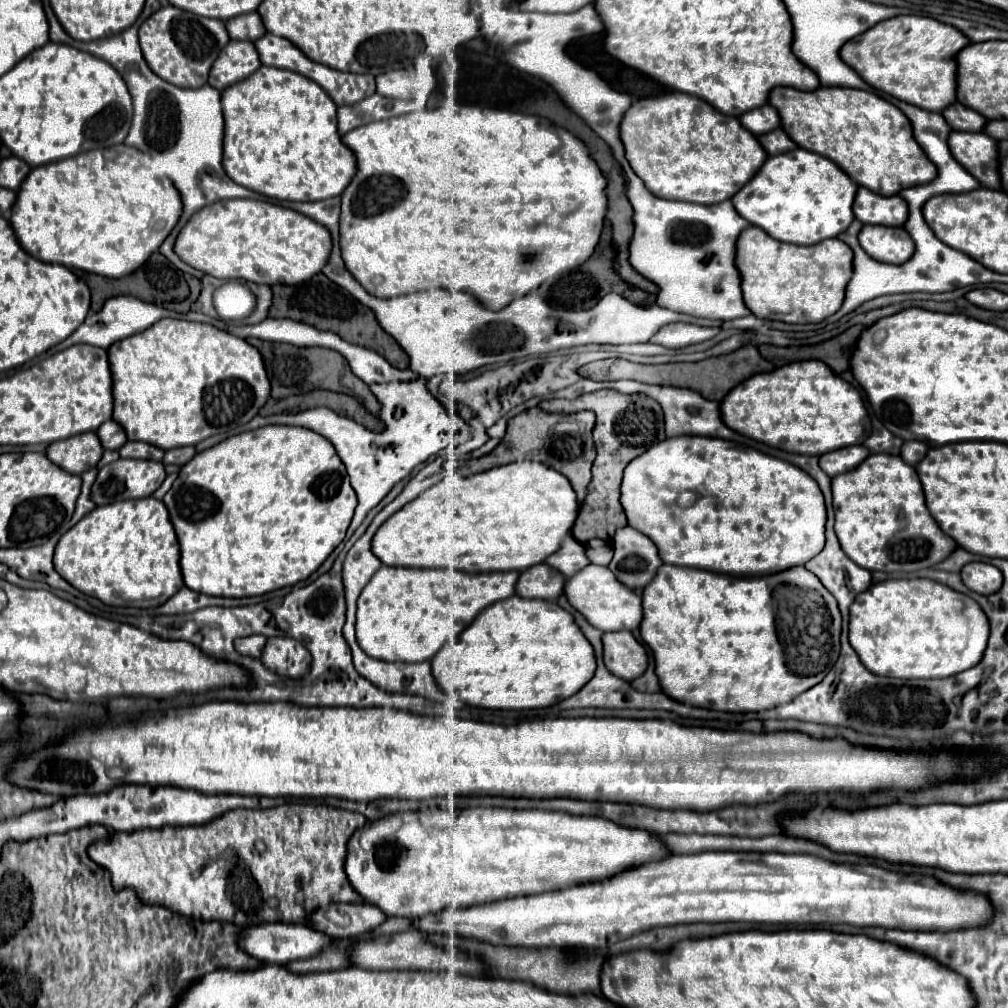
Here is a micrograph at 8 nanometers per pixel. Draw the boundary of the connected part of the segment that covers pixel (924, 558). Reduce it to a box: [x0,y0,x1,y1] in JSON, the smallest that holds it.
[833,454,957,572]

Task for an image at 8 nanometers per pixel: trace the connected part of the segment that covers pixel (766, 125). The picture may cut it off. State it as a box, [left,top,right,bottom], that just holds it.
[739,104,781,136]

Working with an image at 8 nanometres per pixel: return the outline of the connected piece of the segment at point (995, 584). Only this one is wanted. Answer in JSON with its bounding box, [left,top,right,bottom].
[961,562,1003,596]

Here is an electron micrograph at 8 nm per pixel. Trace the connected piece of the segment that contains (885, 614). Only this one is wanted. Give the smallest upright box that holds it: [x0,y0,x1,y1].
[849,580,989,678]

